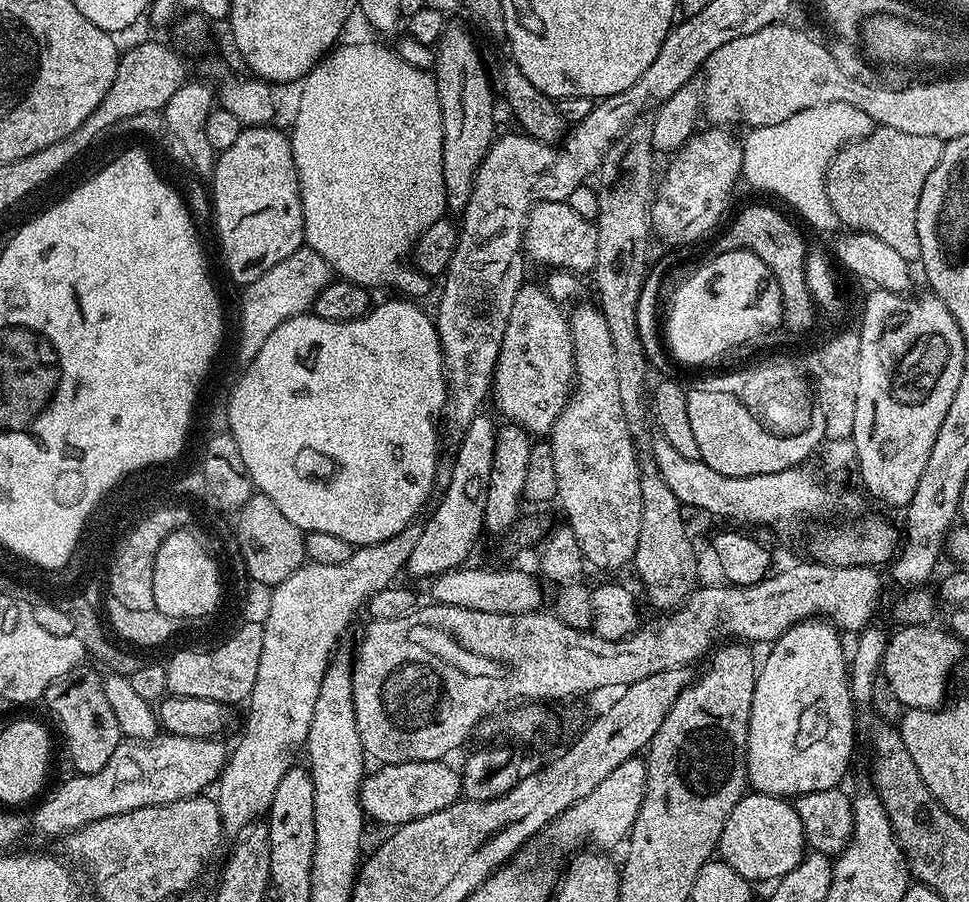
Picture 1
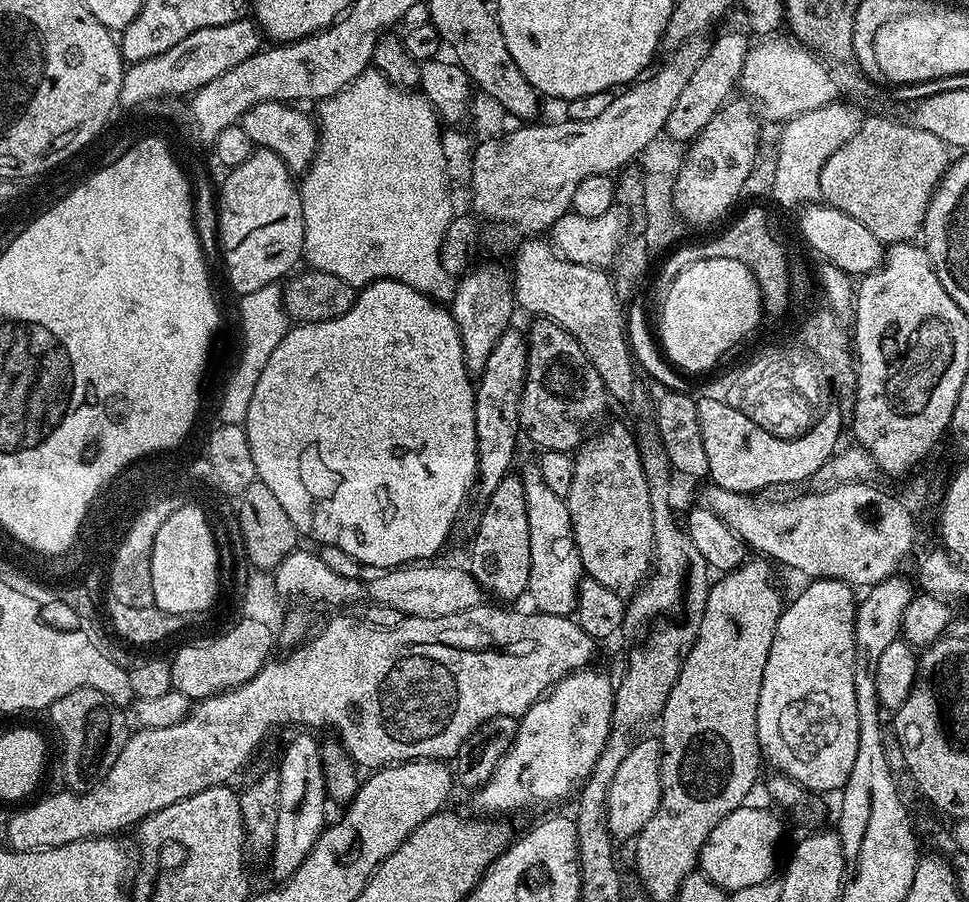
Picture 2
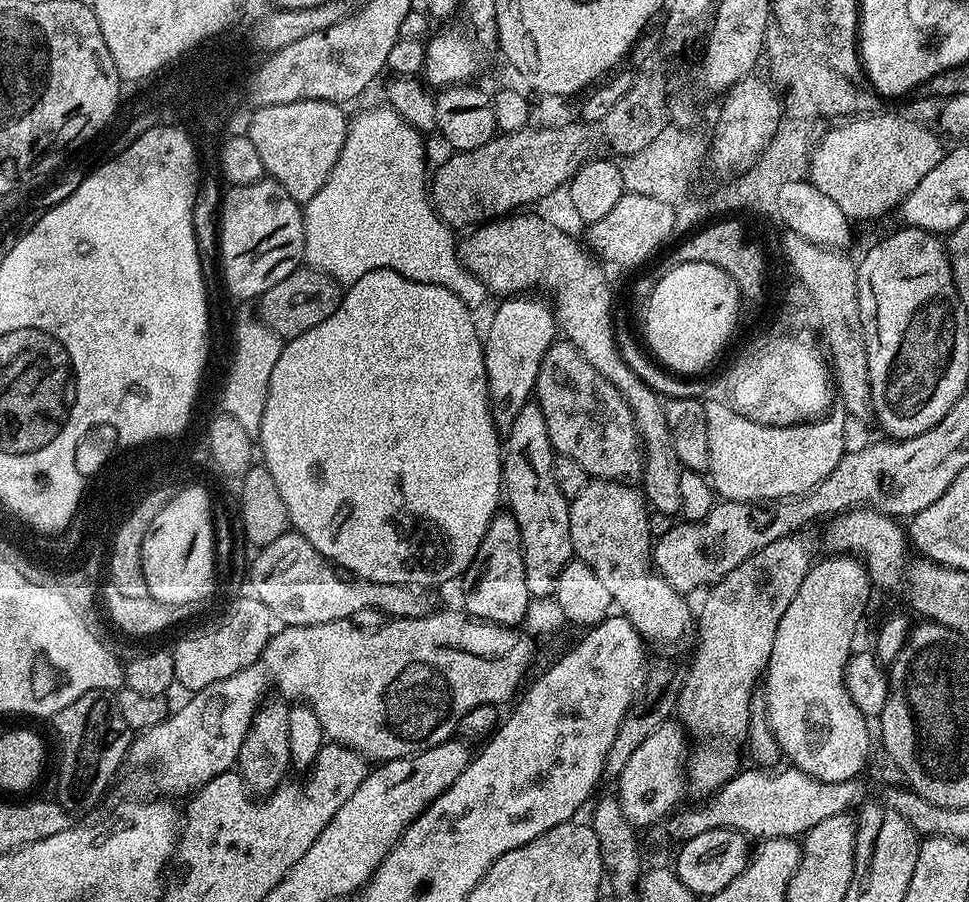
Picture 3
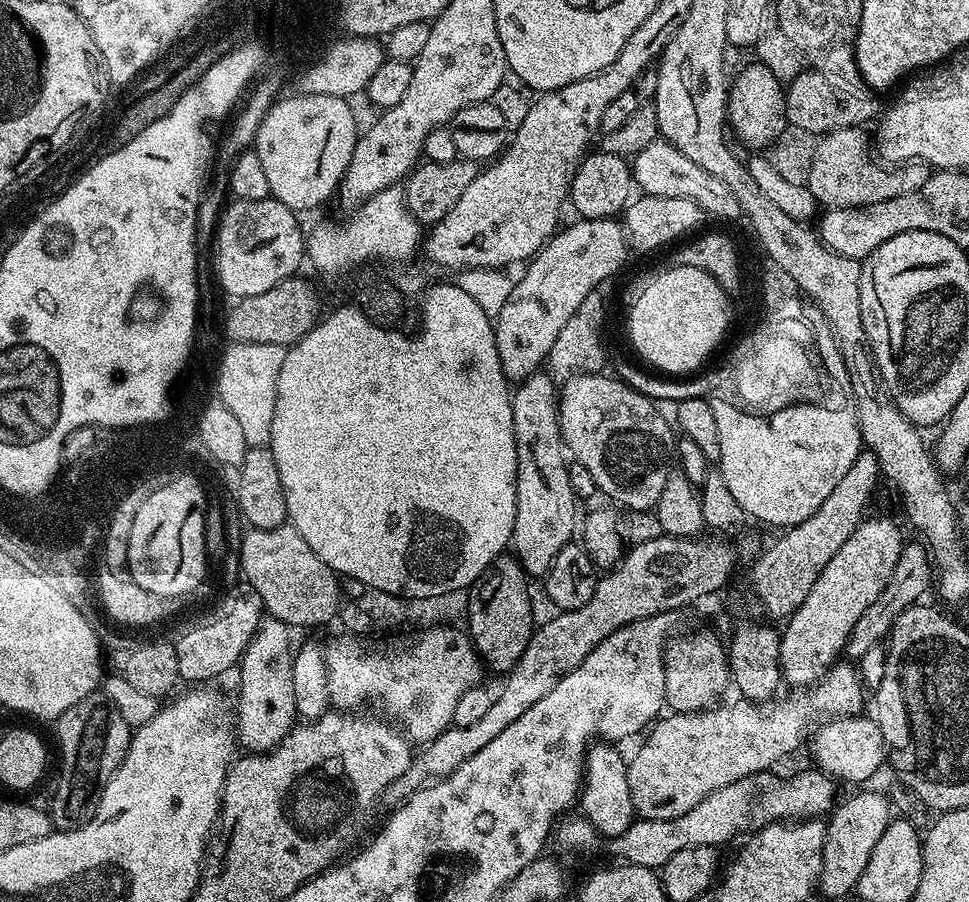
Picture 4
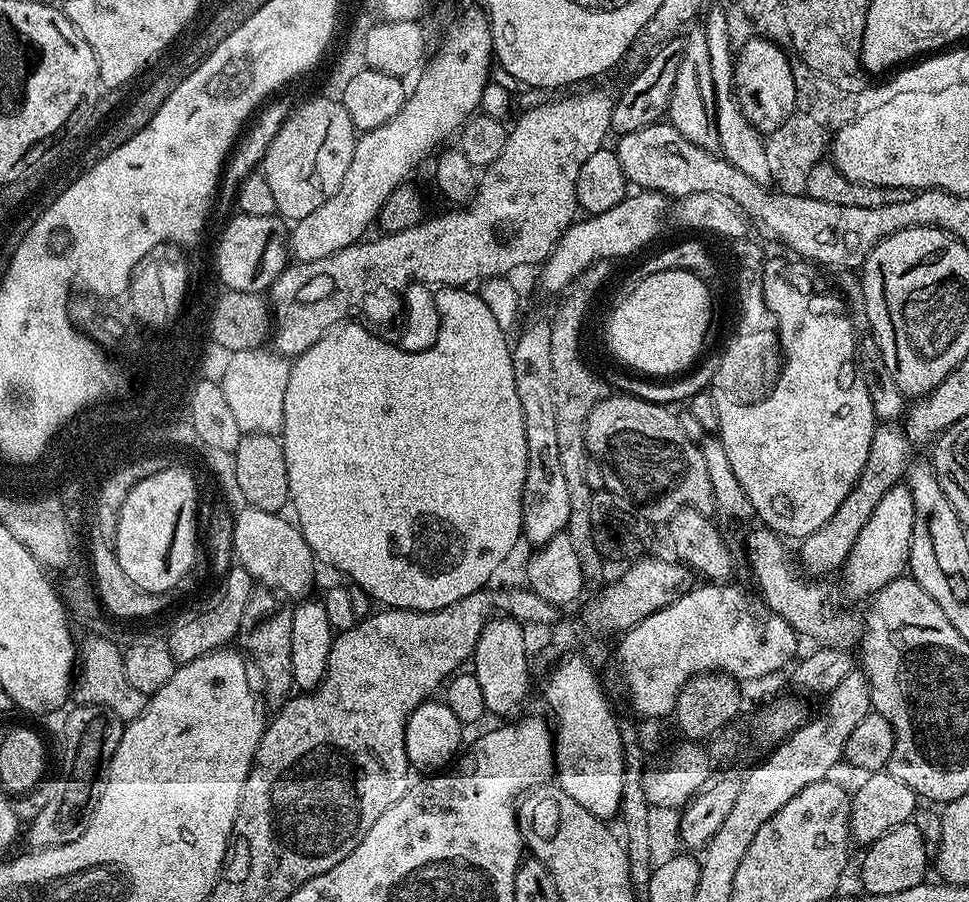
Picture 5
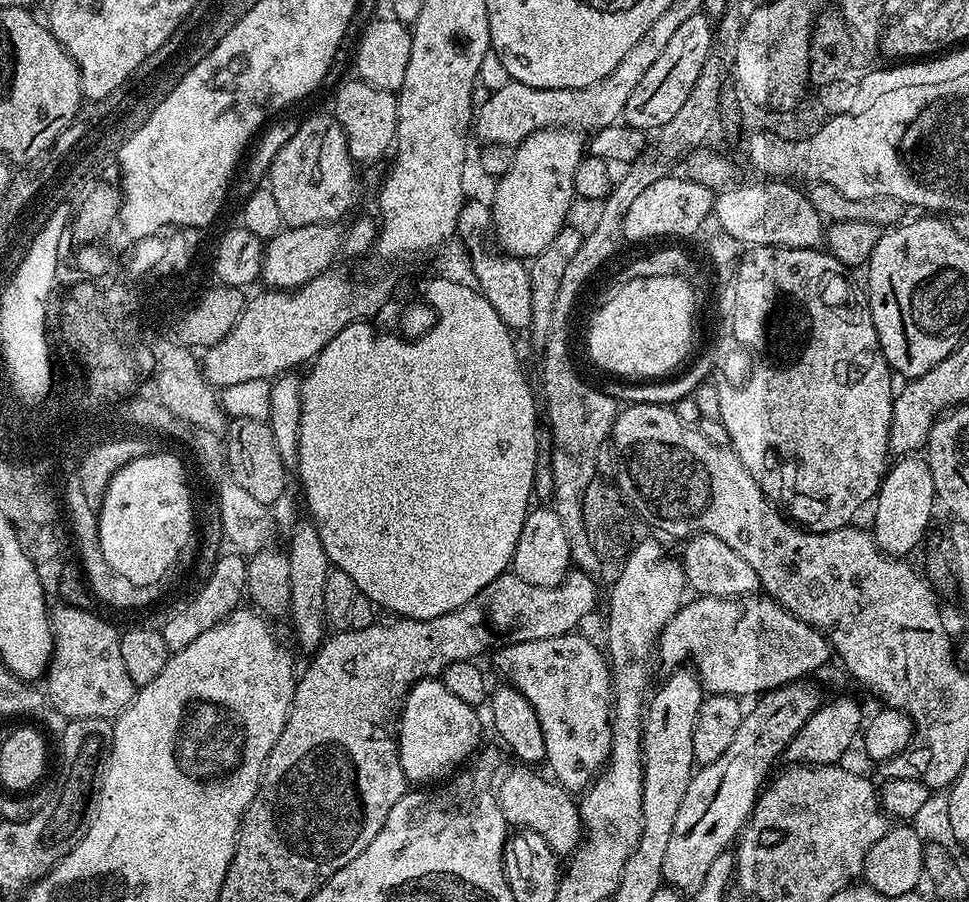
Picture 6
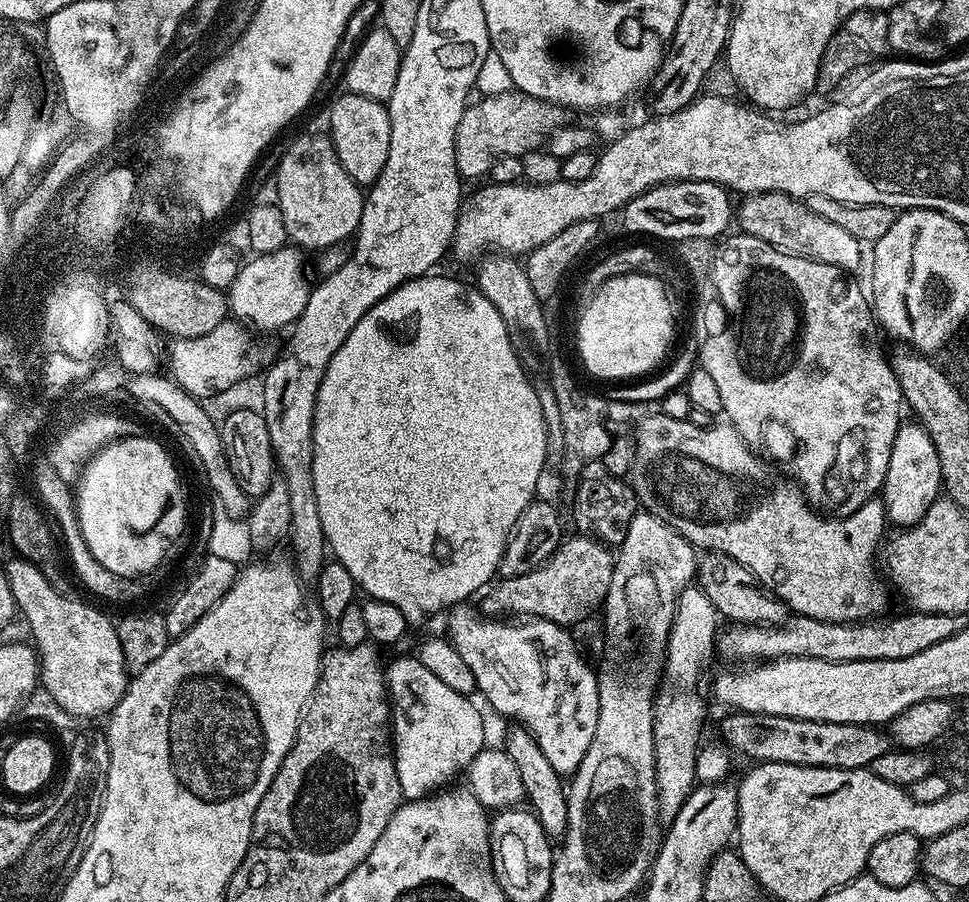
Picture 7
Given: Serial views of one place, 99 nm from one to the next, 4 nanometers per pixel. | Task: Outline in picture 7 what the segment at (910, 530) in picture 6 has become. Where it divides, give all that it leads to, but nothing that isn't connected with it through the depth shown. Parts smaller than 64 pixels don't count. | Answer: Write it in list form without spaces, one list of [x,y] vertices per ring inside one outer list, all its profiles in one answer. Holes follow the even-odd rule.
[[[901,423],[900,432],[894,438],[894,446],[890,454],[890,466],[886,470],[886,478],[882,489],[884,514],[896,526],[917,524],[930,510],[930,506],[942,492],[940,463],[938,450],[934,450],[934,442],[928,437],[927,430],[919,423]]]

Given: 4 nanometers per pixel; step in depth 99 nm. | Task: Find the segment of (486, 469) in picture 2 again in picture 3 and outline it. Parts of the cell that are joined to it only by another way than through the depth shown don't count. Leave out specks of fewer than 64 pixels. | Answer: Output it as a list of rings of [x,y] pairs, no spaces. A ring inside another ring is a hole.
[[[521,294],[499,301],[496,313],[482,336],[488,401],[497,429],[506,430],[522,414],[522,406],[533,399],[538,370],[546,350],[558,336],[558,325],[549,301],[535,300],[535,295]]]

